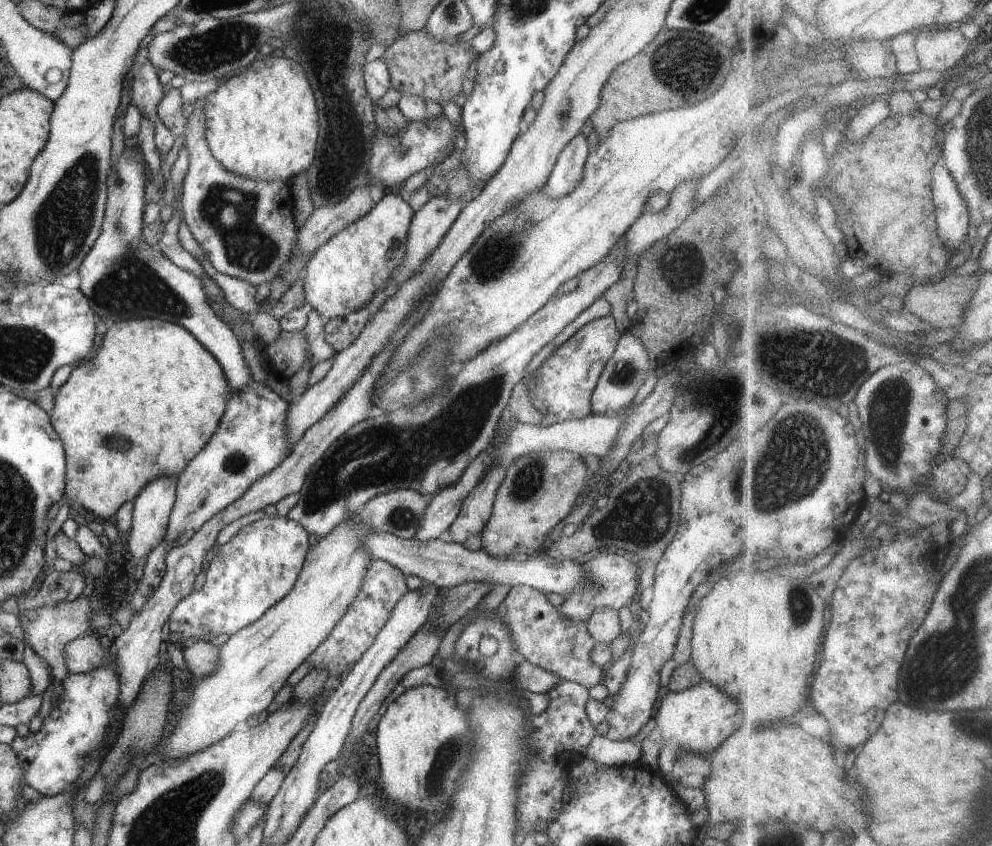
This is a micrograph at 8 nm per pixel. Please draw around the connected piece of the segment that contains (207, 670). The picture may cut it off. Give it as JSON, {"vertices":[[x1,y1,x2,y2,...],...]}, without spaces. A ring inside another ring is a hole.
{"vertices":[[200,640,182,650,187,669,198,679,215,673,219,665,220,646]]}

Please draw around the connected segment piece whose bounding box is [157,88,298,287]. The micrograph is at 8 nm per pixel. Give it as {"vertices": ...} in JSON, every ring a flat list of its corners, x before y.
{"vertices":[[178,88,166,93,157,106,160,120,190,153,181,195,183,222,220,274,246,281,255,287,272,282,283,272,297,248,298,228,294,225,292,214,294,202,290,183,247,179,221,165,211,153,205,137,206,99,195,100,189,120,182,117,183,100]]}

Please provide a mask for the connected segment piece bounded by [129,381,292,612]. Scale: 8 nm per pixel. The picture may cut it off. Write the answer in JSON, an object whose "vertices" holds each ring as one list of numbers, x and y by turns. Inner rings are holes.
{"vertices":[[258,381,247,386,242,393,231,392,215,435,177,478,176,500,164,540,143,561,137,588,129,601,134,612,142,609,147,596,159,586,167,553,186,544,206,521,238,500,254,482,272,472,290,454,292,447,285,435,287,408,287,402,278,393]]}

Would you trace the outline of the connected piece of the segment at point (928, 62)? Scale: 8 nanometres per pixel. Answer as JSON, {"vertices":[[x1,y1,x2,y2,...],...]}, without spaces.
{"vertices":[[961,27,954,28,930,28,921,30,917,35,917,47,924,69,934,69,937,71,947,71,954,68,970,54,975,41,968,38,963,33]]}

